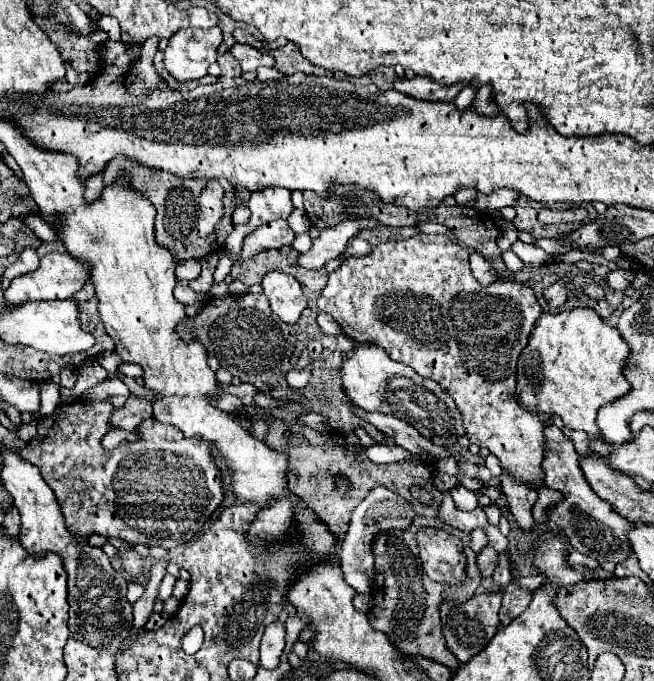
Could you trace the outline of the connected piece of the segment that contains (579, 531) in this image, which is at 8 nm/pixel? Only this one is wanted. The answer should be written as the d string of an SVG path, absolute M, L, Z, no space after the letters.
M553 425L545 427L545 459L541 467L545 471L545 485L549 489L557 489L563 493L563 501L557 505L549 505L545 513L561 529L561 533L565 533L565 539L569 541L569 545L575 551L585 553L599 563L603 561L623 563L633 553L627 533L635 525L629 523L625 517L621 517L613 509L613 505L609 505L607 501L599 499L593 493L593 489L589 487L589 483L581 473L579 455L575 453L573 443L569 441L569 437L563 435L561 429Z

